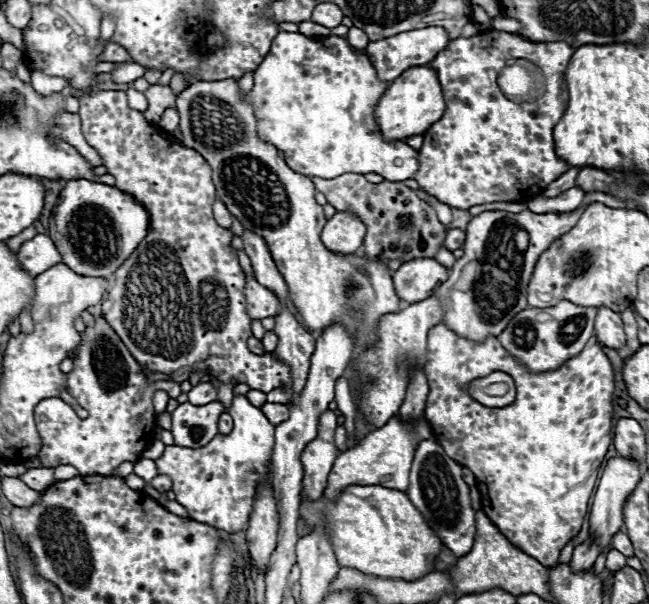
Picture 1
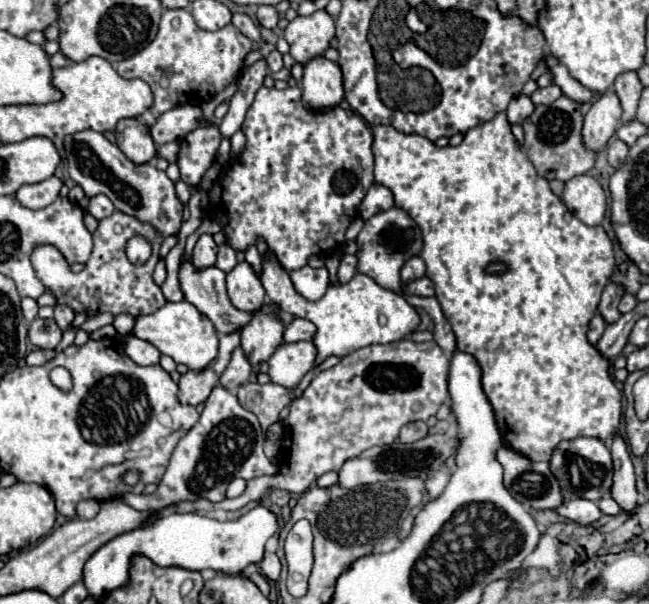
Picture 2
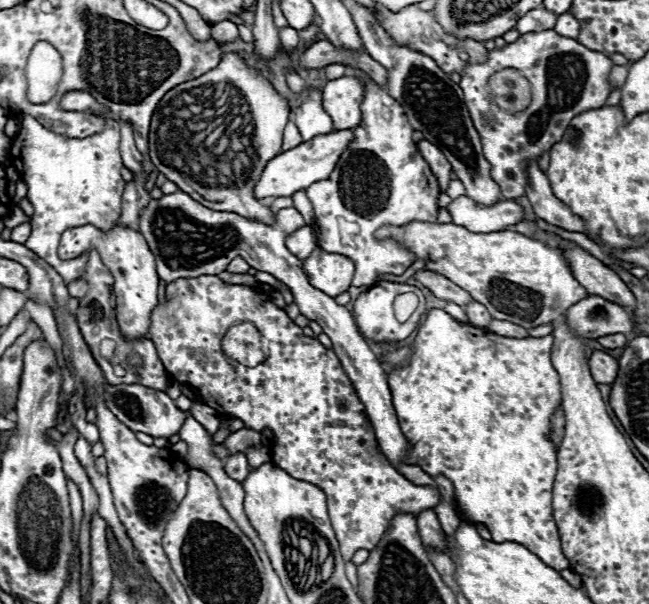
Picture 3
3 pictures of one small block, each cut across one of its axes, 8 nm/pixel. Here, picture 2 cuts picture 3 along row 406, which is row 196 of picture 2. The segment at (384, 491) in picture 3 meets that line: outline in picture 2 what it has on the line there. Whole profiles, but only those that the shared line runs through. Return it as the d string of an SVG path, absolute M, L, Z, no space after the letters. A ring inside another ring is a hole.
M298 86L294 88L284 88L284 90L276 90L276 88L260 88L252 106L248 108L248 114L246 114L246 120L242 124L242 132L246 134L246 148L242 152L242 160L234 160L232 162L232 174L228 172L228 176L214 184L212 190L210 190L210 216L216 218L222 226L222 232L226 236L226 242L234 248L234 250L246 250L250 244L256 244L256 238L262 236L266 242L268 242L268 248L272 252L276 252L278 260L282 262L282 266L286 270L298 270L302 266L308 264L308 258L314 256L314 254L332 254L336 252L342 244L344 244L344 234L348 230L348 226L352 224L354 216L356 216L356 208L360 206L360 200L364 198L364 186L362 186L362 172L364 172L364 166L370 168L372 164L372 130L370 126L358 116L354 114L352 110L344 110L340 106L336 108L330 108L330 110L324 110L324 112L316 112L316 110L310 110L302 104L302 92Z

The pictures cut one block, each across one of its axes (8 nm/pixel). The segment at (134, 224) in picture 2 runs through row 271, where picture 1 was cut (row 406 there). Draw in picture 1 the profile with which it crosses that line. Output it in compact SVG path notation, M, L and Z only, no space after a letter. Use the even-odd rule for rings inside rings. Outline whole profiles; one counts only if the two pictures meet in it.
M94 316L94 324L86 326L82 344L76 350L74 370L68 374L68 392L88 410L88 418L78 418L75 409L60 397L46 398L36 404L34 418L42 438L38 452L42 466L50 468L60 462L76 466L82 476L110 476L122 462L136 462L152 442L150 438L156 428L152 398L158 390L168 392L170 398L180 396L180 384L176 382L148 384L140 364L104 316Z

